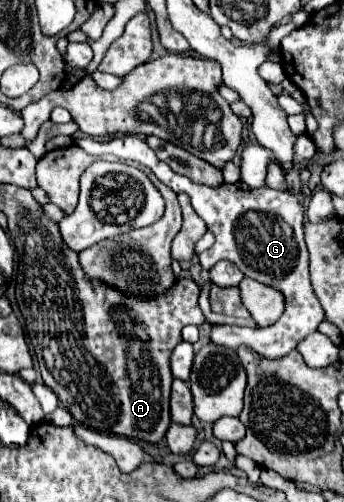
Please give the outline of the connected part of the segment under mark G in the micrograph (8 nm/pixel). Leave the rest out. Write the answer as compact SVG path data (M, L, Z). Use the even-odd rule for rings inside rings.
M122 136L108 142L98 142L92 138L84 138L76 142L92 156L114 154L122 160L134 160L146 168L150 168L160 182L170 186L176 194L186 192L192 200L196 214L206 222L208 230L214 234L216 242L212 248L198 254L200 266L210 270L218 260L234 262L248 278L254 278L262 284L268 284L284 294L285 310L280 320L268 328L240 328L228 324L212 324L210 338L218 346L238 348L242 344L254 348L258 354L266 358L280 358L294 350L300 340L318 330L318 324L324 320L324 310L314 294L310 272L308 272L308 250L304 242L304 208L298 198L290 192L264 188L248 188L244 182L222 184L218 188L208 188L194 184L190 178L172 172L164 162L160 162L154 150L136 136Z

